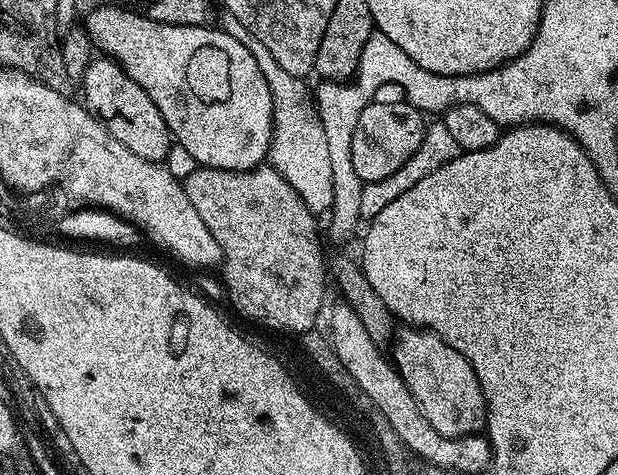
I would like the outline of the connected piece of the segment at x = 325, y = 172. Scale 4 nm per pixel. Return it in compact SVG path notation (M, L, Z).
M229 17L227 23L227 31L239 39L239 43L243 43L251 55L255 55L255 63L265 70L265 78L271 87L273 141L269 144L268 160L313 214L328 214L333 208L331 155L327 152L327 135L323 135L321 121L317 118L317 110L311 100L311 89L305 86L306 82L302 78L291 75L291 71L283 71L283 67L275 63L271 51L267 51L267 47L263 47L263 43L259 43L259 39L255 39L255 35L251 35L251 31L239 23L239 19Z

